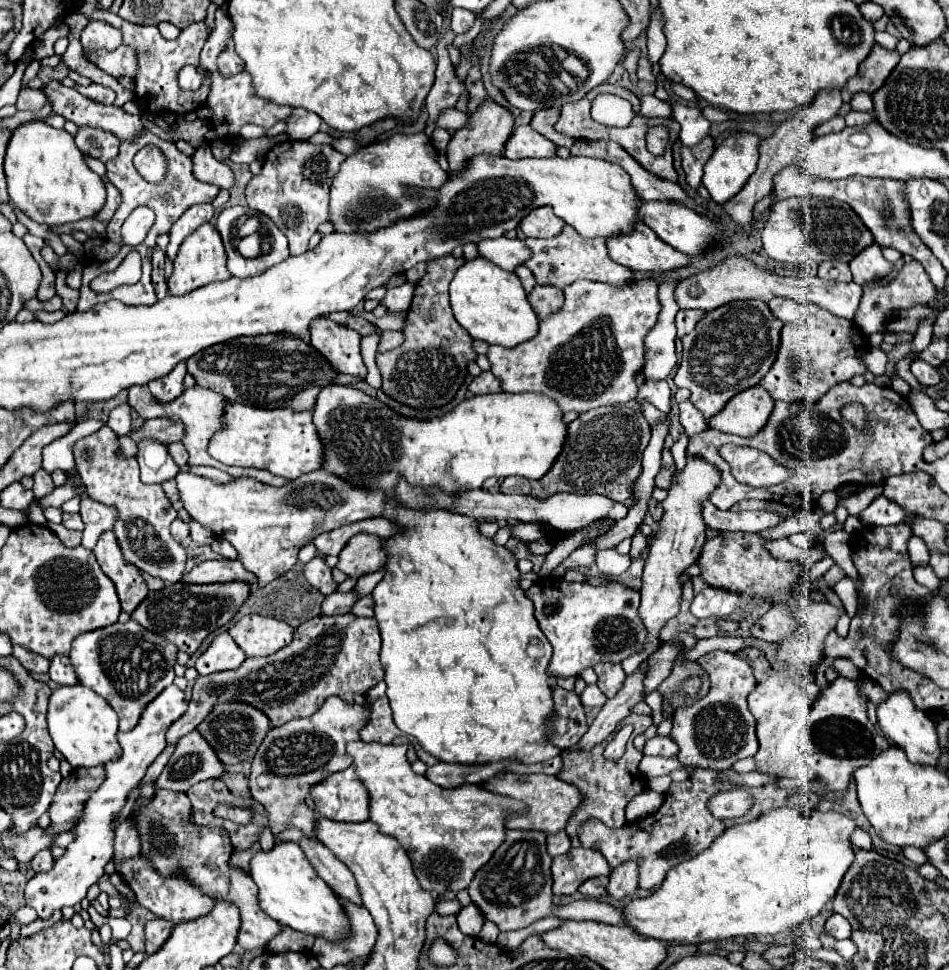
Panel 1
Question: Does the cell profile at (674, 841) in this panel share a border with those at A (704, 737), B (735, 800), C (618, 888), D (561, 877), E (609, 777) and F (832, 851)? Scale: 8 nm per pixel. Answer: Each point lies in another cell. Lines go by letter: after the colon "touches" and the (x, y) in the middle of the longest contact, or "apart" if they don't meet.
A: touches (708, 768)
B: touches (713, 814)
C: touches (637, 868)
D: touches (601, 853)
E: touches (614, 828)
F: touches (694, 855)

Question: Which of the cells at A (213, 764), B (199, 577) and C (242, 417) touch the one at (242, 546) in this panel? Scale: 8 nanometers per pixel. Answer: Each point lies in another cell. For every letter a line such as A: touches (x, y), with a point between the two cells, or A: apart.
A: apart
B: touches (248, 570)
C: touches (304, 473)

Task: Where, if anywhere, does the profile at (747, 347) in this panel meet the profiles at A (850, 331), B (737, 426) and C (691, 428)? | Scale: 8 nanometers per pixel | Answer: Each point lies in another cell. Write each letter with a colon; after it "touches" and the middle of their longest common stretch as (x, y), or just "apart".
A: touches (776, 355)
B: touches (730, 399)
C: touches (698, 410)

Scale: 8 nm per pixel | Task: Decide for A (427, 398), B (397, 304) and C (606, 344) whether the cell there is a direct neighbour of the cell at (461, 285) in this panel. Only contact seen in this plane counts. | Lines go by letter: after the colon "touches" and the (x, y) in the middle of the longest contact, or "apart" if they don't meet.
A: touches (452, 309)
B: apart
C: touches (520, 343)

